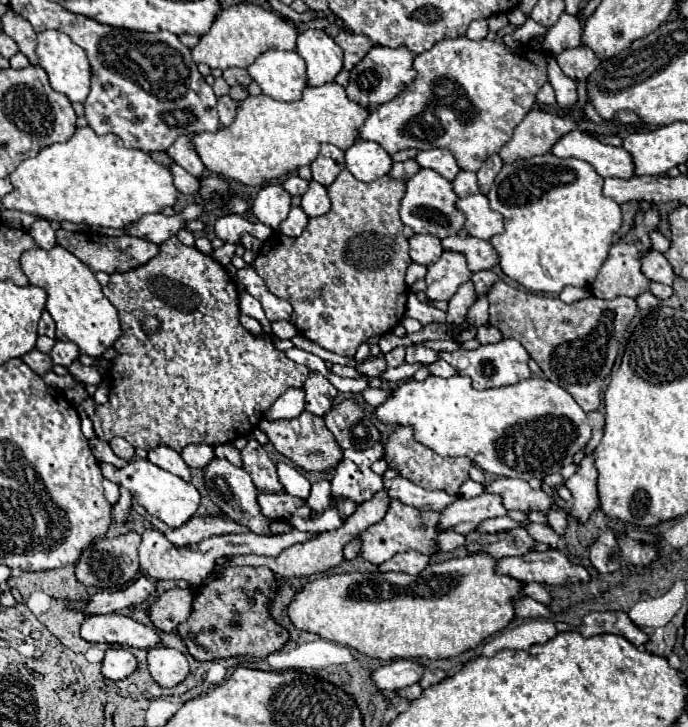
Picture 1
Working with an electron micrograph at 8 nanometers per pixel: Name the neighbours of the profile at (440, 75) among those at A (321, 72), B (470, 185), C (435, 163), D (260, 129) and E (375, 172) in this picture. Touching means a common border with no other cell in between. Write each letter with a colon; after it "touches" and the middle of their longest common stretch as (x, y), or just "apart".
A: apart
B: touches (468, 170)
C: touches (445, 149)
D: touches (363, 124)
E: touches (377, 143)

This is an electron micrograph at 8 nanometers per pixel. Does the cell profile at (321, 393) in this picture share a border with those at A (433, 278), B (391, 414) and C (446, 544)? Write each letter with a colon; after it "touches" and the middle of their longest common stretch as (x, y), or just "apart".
A: apart
B: apart
C: apart

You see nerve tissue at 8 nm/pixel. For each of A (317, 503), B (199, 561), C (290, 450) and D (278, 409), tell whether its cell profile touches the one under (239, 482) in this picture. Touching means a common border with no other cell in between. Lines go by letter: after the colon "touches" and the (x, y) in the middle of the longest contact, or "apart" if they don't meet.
A: apart
B: touches (260, 534)
C: apart
D: apart

